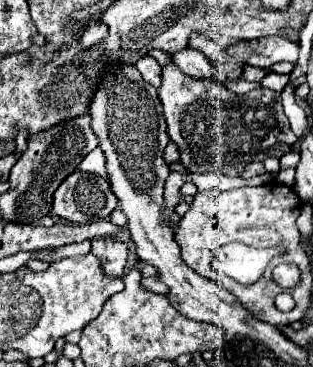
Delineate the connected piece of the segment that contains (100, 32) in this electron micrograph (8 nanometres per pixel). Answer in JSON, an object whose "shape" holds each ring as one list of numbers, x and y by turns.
{"shape":[[92,23,84,29,84,35,82,35,82,47,92,47,94,43,102,41,106,37,106,27,100,25,100,23]]}

